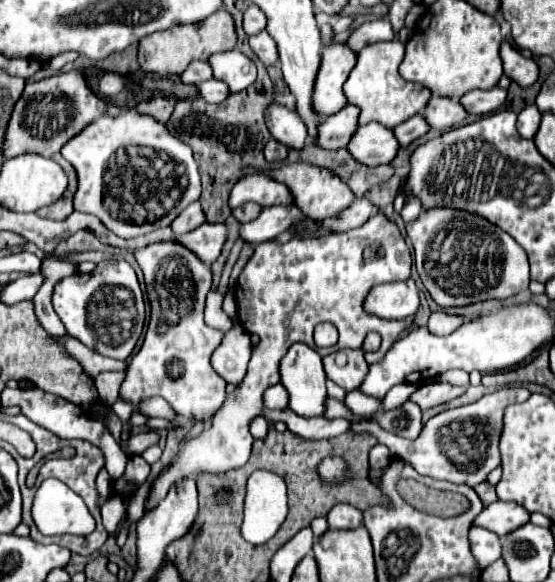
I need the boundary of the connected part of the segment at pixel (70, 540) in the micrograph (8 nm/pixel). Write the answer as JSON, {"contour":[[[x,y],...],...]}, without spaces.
{"contour":[[[88,505],[90,513],[94,515],[96,519],[96,531],[86,535],[86,537],[76,537],[76,535],[58,535],[54,537],[54,543],[70,549],[72,553],[78,553],[78,555],[92,555],[96,553],[104,541],[108,539],[104,527],[102,527],[102,521],[100,521],[100,505]]]}

